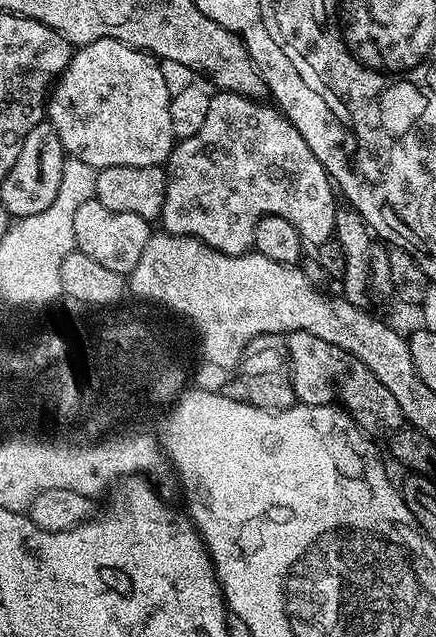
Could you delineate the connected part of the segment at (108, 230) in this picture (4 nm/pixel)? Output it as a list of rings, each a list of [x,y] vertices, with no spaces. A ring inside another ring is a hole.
[[[93,198],[78,206],[74,214],[75,246],[85,253],[85,257],[93,257],[93,261],[105,265],[105,269],[113,269],[113,273],[127,277],[137,265],[145,245],[151,240],[151,227],[152,224],[137,217],[137,213],[117,213],[113,209],[105,209],[99,199]]]

